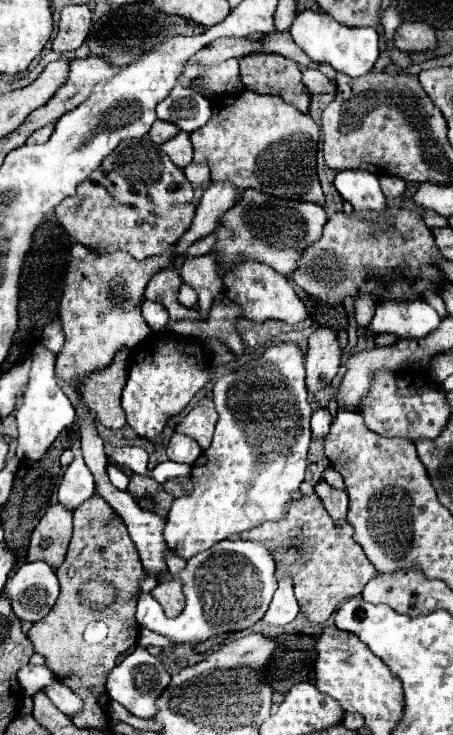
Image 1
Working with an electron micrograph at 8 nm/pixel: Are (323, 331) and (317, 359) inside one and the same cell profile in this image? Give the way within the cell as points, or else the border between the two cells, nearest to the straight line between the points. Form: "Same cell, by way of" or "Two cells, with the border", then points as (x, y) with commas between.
Same cell, by way of (324, 346)

